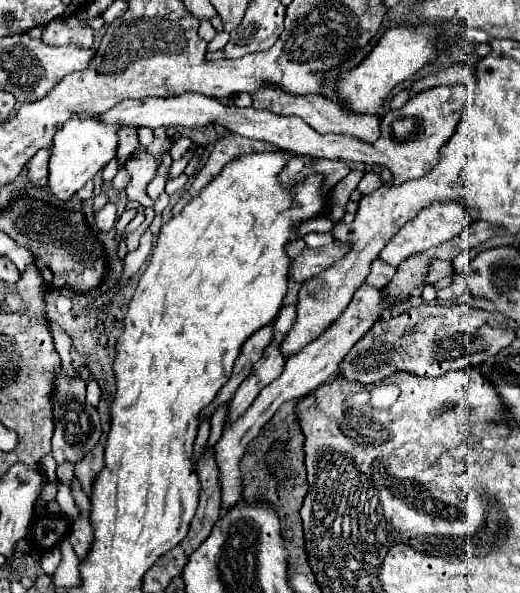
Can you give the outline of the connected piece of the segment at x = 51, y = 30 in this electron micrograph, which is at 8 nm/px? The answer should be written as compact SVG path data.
M62 16L44 26L42 42L56 44L56 46L76 44L80 48L90 48L92 36L94 36L94 30L90 26L80 24L74 16Z

